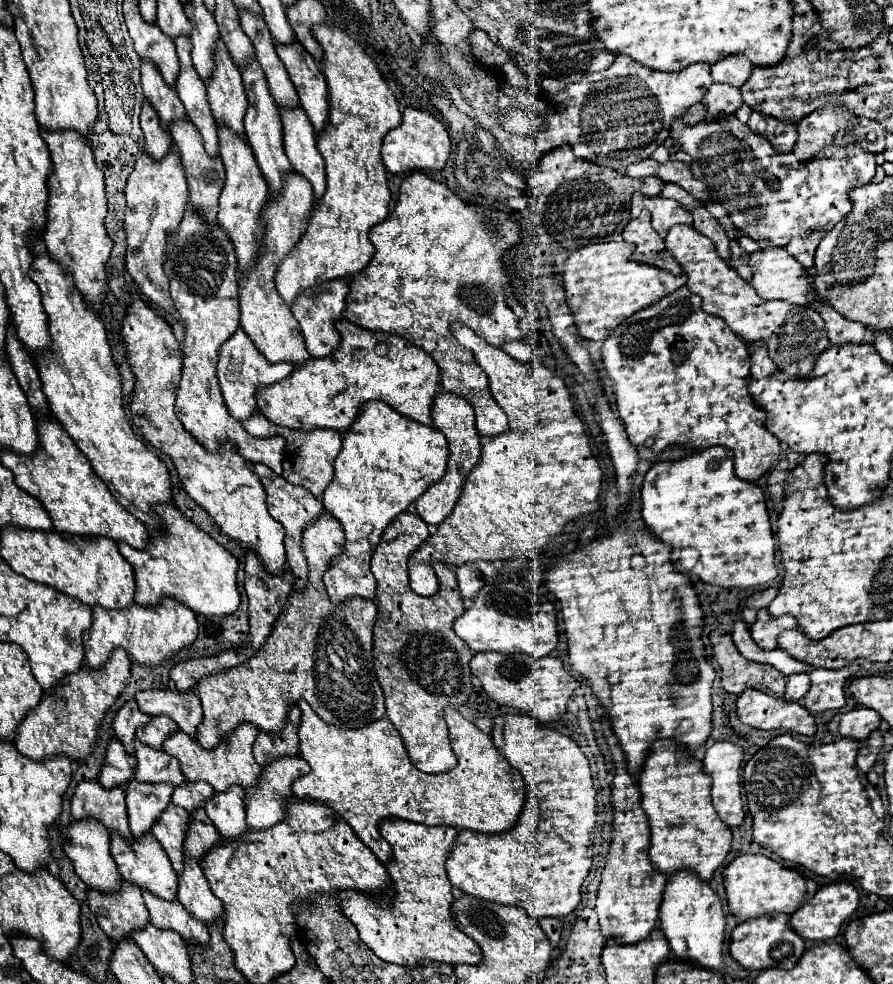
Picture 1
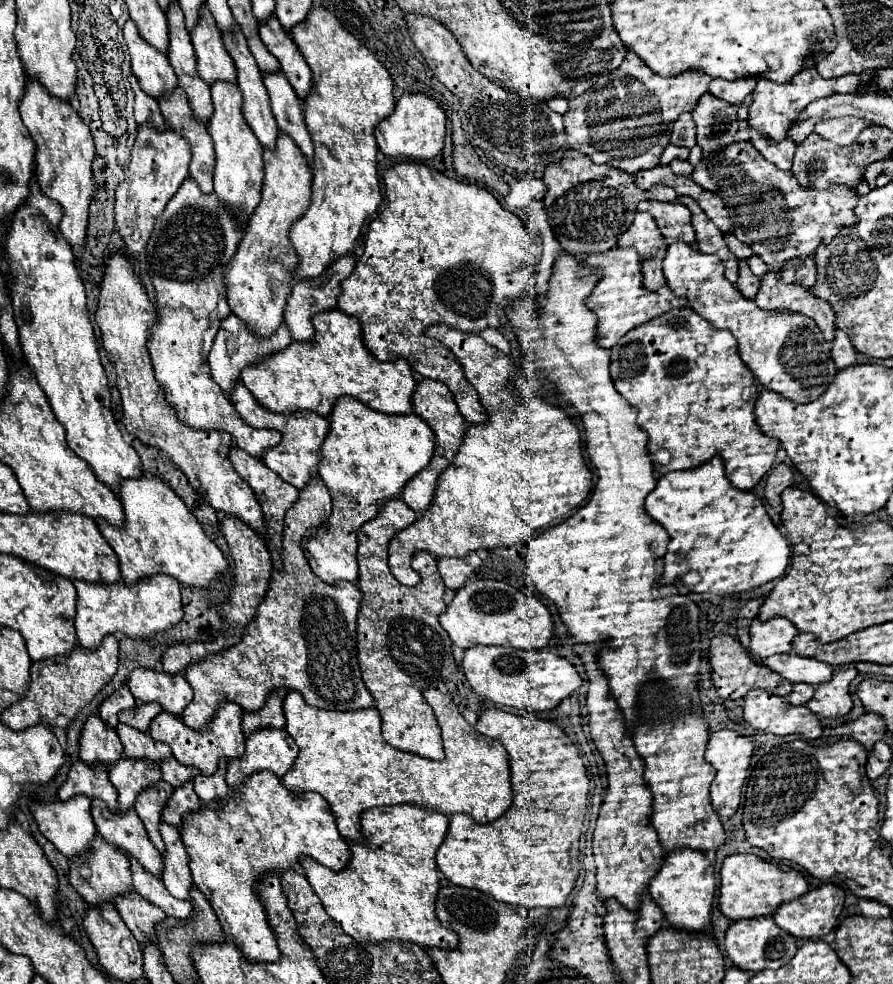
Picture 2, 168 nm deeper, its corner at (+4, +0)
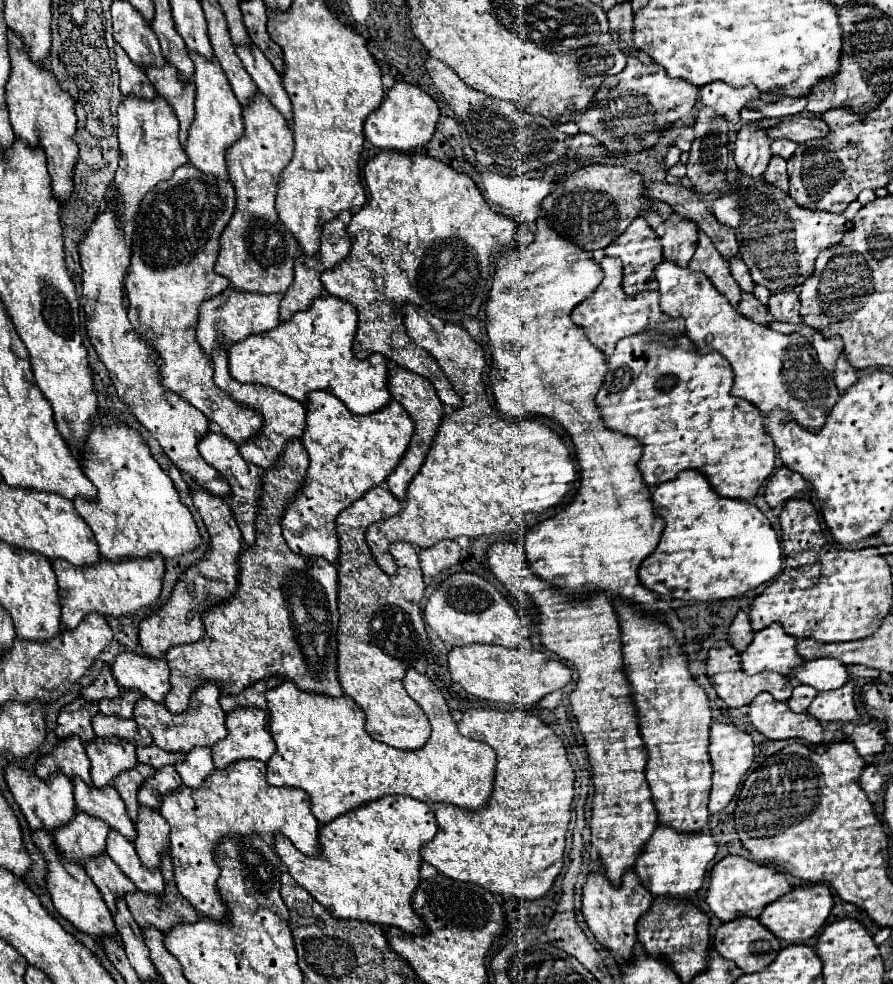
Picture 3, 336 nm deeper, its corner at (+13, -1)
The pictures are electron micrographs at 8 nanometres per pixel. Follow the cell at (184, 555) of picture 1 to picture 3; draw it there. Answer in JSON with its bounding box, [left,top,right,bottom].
[74,417,202,561]

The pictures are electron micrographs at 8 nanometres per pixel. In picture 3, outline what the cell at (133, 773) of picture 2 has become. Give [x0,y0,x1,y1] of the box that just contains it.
[86,739,138,789]

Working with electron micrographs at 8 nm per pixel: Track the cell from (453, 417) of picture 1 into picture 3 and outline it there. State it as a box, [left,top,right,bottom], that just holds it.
[386,365,444,501]

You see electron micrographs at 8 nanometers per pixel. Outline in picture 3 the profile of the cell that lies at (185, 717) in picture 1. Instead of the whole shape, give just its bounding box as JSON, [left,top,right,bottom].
[112,651,172,703]

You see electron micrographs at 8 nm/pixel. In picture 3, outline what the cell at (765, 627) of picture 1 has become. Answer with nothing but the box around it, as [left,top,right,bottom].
[740,625,802,675]

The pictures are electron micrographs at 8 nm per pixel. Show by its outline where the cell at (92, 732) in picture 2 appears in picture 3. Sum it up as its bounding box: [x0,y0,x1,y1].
[56,697,98,743]

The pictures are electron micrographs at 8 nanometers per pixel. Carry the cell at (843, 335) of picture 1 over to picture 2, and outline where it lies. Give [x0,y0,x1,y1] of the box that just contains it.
[831,330,857,370]

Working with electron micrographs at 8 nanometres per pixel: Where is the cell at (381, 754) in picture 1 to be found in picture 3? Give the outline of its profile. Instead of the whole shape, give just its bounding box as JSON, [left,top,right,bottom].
[266,669,496,825]

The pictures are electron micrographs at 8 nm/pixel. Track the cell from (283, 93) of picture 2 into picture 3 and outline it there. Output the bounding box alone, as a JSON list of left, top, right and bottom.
[236,45,292,125]

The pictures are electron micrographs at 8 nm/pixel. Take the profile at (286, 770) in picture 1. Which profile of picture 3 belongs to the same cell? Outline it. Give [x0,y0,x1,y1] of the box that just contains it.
[212,709,276,769]

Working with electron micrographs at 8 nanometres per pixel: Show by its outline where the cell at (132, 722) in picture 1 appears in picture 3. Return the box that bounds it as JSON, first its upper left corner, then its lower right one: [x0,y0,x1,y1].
[82,667,120,701]

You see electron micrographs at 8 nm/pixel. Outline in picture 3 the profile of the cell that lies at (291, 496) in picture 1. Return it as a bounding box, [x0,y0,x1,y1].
[198,433,264,545]

